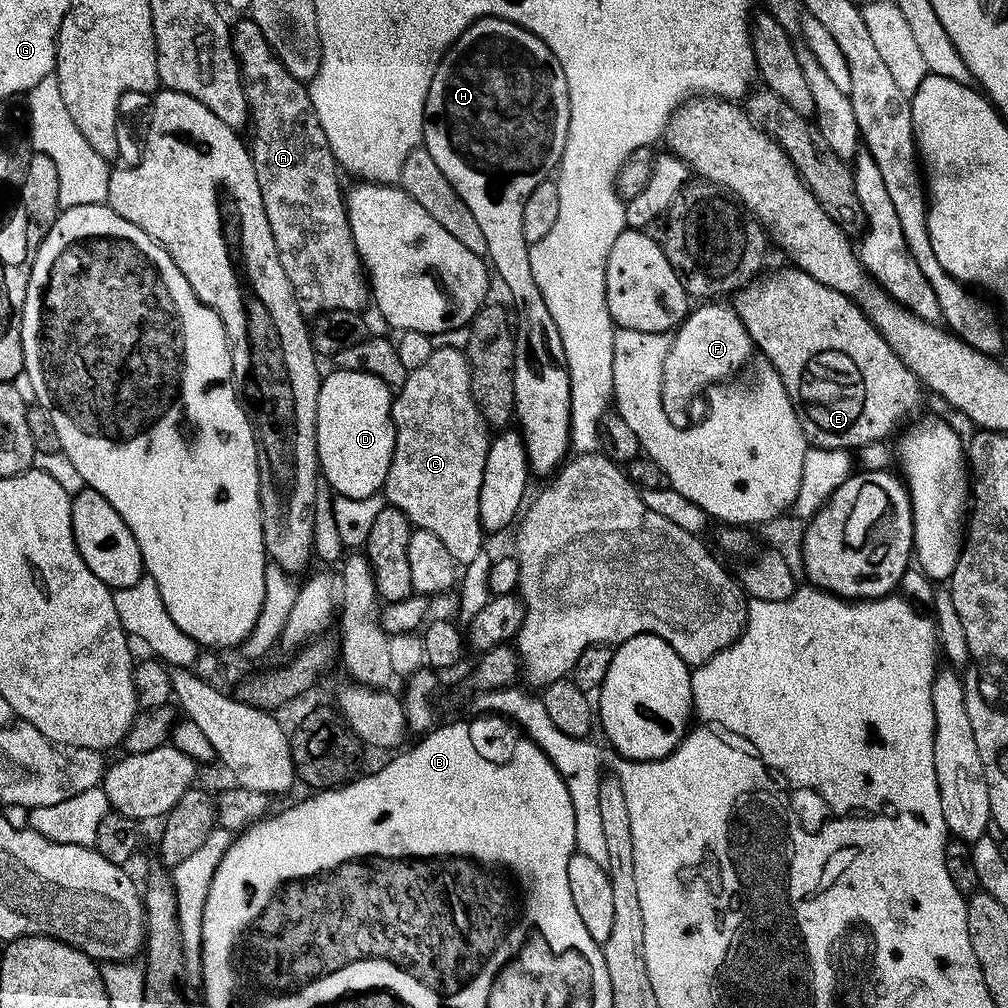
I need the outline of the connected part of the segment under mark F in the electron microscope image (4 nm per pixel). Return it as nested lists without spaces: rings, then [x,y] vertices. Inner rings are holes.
[[[704,302],[693,307],[680,327],[675,329],[672,345],[664,359],[662,370],[662,402],[669,414],[676,411],[703,384],[716,386],[727,381],[754,353],[752,338],[732,306],[721,302]]]

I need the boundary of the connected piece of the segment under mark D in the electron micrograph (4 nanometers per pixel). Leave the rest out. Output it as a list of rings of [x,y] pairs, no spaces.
[[[332,370],[321,379],[316,411],[316,453],[320,459],[320,476],[328,479],[335,495],[364,499],[383,489],[396,441],[392,425],[393,399],[393,389],[365,372]]]

